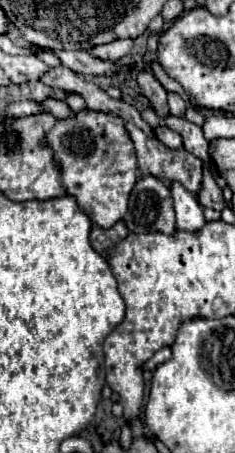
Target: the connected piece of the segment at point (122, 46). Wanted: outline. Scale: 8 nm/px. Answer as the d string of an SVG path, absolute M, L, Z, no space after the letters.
M117 39L113 43L107 43L107 45L99 45L99 47L93 47L93 55L99 57L99 59L109 59L109 61L119 61L121 57L125 57L131 47L133 47L133 39Z

